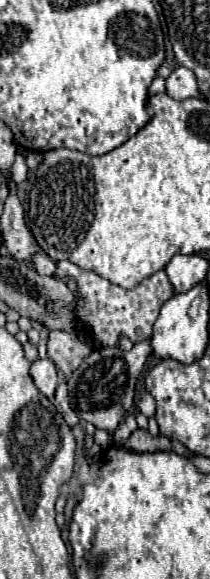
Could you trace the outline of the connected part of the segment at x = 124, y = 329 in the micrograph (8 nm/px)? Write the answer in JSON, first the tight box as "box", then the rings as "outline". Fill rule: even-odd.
{"box":[55,261,173,347],"outline":[[[59,261],[55,275],[57,277],[69,275],[79,283],[79,291],[83,295],[83,299],[77,303],[79,319],[81,319],[83,325],[87,323],[87,325],[93,327],[95,337],[99,339],[99,343],[103,347],[105,345],[115,347],[119,335],[127,335],[133,343],[149,339],[151,333],[153,333],[153,325],[157,321],[161,305],[167,299],[173,297],[173,289],[171,289],[171,283],[169,283],[165,271],[157,271],[155,275],[141,281],[135,289],[121,289],[119,285],[109,283],[107,279],[99,277],[97,273],[85,271],[85,269],[81,269],[81,267],[77,267],[77,265],[69,263],[69,261]]]}

